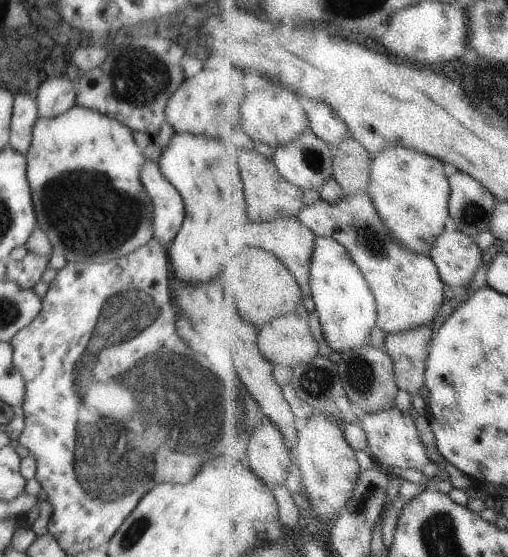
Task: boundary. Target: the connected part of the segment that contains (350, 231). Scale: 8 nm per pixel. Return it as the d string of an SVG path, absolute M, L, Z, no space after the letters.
M360 191L338 203L328 203L321 198L314 205L307 206L298 217L319 237L339 240L351 252L376 293L379 327L388 335L402 335L404 331L428 327L434 323L436 315L441 315L447 284L436 261L431 255L418 255L394 239L369 192Z

